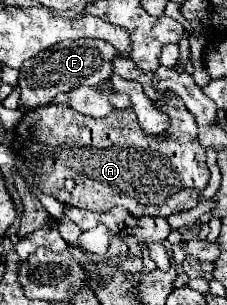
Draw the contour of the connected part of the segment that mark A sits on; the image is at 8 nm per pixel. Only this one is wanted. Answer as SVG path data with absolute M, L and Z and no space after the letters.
M176 96L168 102L156 102L164 112L170 114L170 138L148 136L138 120L136 114L130 112L112 112L106 118L90 118L72 112L72 108L64 104L48 104L42 108L26 110L22 122L16 126L16 142L20 148L28 152L26 164L38 162L42 174L34 174L36 186L58 198L66 206L76 206L92 212L108 212L108 208L124 208L132 216L160 216L166 218L176 212L192 210L198 200L200 192L208 186L210 170L206 168L206 150L198 142L198 126L194 116L184 108L182 100Z

